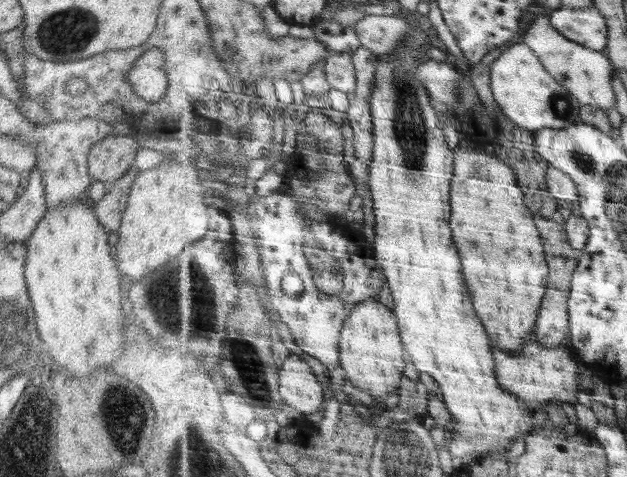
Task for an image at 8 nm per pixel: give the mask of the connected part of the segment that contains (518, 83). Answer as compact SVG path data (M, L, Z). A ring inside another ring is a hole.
M512 43L490 66L491 89L497 103L512 121L523 128L560 130L582 121L582 103L546 69L527 43Z

